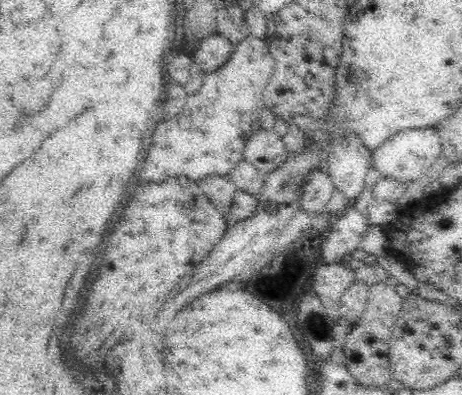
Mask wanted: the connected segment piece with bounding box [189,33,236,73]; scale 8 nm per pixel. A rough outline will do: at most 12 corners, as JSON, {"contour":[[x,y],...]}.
{"contour":[[219,33],[189,51],[205,72],[218,70],[236,46]]}

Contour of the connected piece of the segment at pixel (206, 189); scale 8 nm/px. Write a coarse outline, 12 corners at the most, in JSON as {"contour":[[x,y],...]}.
{"contour":[[229,175],[196,183],[218,213],[230,221],[237,190]]}

